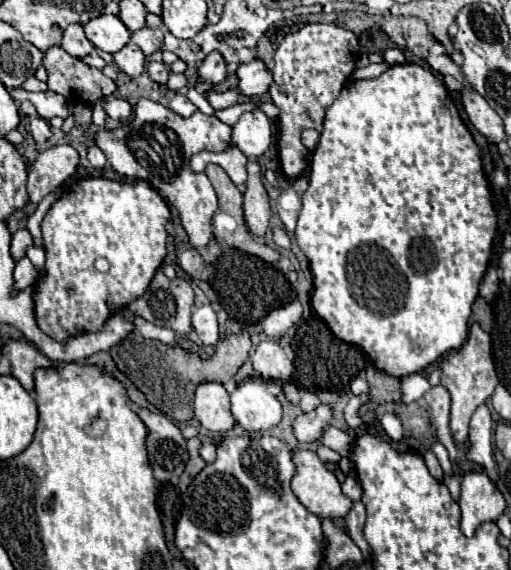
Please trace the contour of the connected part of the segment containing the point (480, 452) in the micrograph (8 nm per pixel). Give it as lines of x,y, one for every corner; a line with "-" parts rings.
480,405
470,421
470,433
468,433
468,447
466,457
474,463
480,463
488,467
488,471
494,475
494,463
492,463
492,417
486,405

